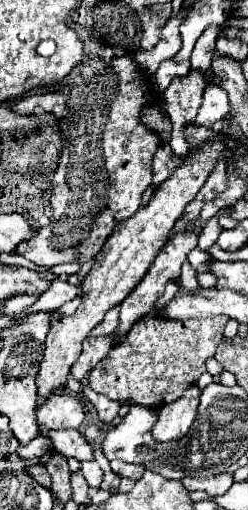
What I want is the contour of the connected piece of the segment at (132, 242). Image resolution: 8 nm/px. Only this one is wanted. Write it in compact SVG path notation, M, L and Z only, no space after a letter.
M206 148L206 152L198 152L198 156L186 156L182 160L182 164L176 168L176 172L158 186L150 204L146 208L140 208L130 220L122 220L122 224L118 224L118 228L114 228L110 240L106 240L104 248L96 256L96 264L92 266L92 270L88 272L88 276L82 282L80 308L74 314L56 320L46 336L46 350L44 350L44 358L40 362L40 372L36 376L38 396L48 398L56 388L66 384L70 368L80 356L84 338L104 318L104 314L110 308L118 306L136 288L138 280L142 280L142 276L148 272L150 264L154 262L154 256L166 244L166 240L174 228L174 222L184 212L186 204L190 200L194 200L196 192L206 182L208 172L214 168L216 160L222 154L224 154L222 148Z

